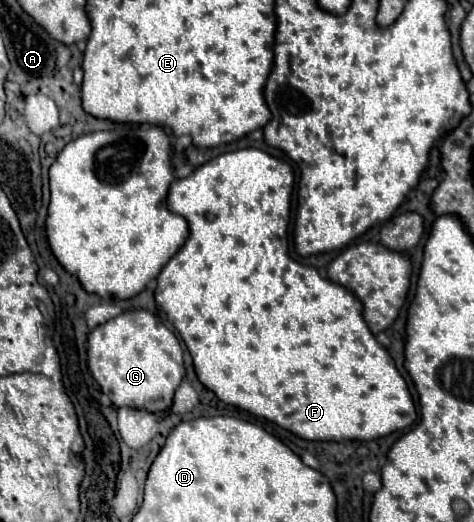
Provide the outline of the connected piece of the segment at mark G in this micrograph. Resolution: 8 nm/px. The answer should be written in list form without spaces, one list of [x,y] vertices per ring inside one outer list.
[[[145,309],[137,311],[125,311],[103,325],[97,325],[89,333],[89,369],[95,377],[95,381],[101,385],[103,393],[113,401],[115,407],[137,407],[137,409],[147,409],[153,413],[167,411],[173,403],[173,393],[183,381],[185,375],[185,365],[183,365],[183,349],[177,339],[177,335],[163,325],[153,313]]]

